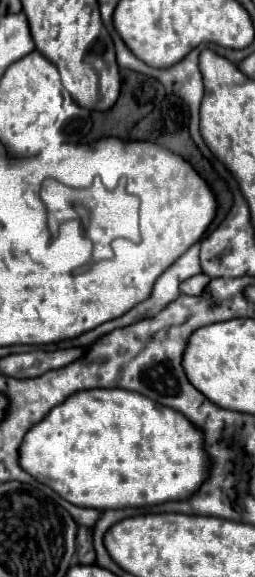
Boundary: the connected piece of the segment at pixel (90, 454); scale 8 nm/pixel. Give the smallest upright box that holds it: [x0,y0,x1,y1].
[19,390,209,510]

